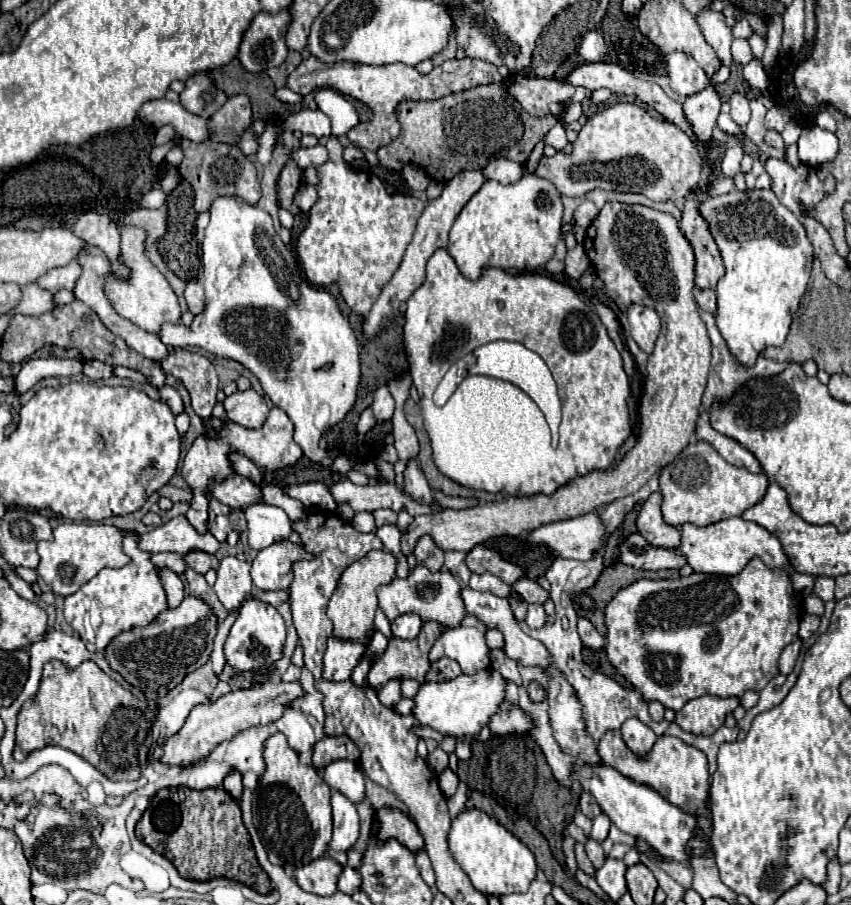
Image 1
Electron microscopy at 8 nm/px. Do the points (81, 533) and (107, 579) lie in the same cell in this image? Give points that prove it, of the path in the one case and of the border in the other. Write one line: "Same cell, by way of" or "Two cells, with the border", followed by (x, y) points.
Two cells, with the border (65, 597), (75, 594), (86, 582), (92, 580), (103, 569), (118, 569), (129, 564), (130, 557), (123, 551), (125, 531)

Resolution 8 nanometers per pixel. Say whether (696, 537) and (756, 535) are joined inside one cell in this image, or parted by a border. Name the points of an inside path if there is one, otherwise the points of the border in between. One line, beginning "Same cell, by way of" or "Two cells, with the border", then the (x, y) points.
Same cell, by way of (718, 543)

